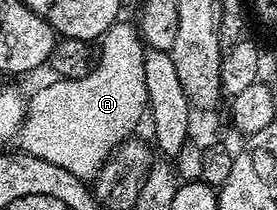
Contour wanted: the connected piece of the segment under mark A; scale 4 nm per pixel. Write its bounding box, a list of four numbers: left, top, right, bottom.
[20,21,148,181]

